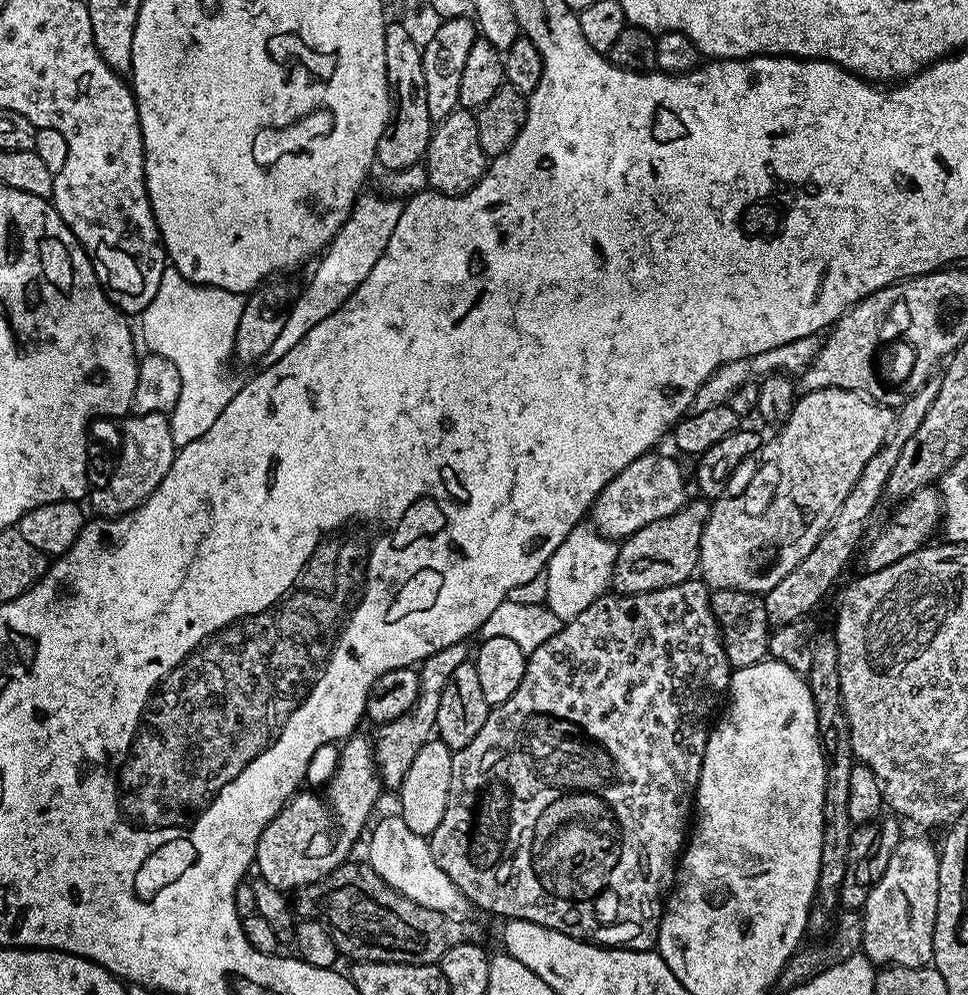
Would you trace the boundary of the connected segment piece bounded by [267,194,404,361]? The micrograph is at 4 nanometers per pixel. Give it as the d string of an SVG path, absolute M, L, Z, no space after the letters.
M361 194L356 199L356 205L352 207L342 230L338 230L336 237L328 243L319 257L320 265L313 270L308 285L302 288L292 304L286 326L282 326L282 334L274 338L274 346L267 355L269 361L282 358L290 350L294 350L294 346L298 346L298 342L302 342L302 338L306 338L306 334L310 334L310 330L318 326L318 322L322 322L322 318L334 314L334 310L338 310L338 306L342 306L342 302L346 302L346 298L354 294L366 274L374 270L374 262L382 258L386 242L390 242L390 234L394 234L394 226L398 226L398 218L402 218L404 204L399 199L389 198L384 194L368 195Z

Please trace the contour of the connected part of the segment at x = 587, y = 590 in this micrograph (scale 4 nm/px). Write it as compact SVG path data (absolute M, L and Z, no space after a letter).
M592 526L572 528L564 541L557 544L546 561L548 574L546 605L563 622L578 618L586 606L590 606L599 596L609 591L612 572L615 570L618 544L608 539Z

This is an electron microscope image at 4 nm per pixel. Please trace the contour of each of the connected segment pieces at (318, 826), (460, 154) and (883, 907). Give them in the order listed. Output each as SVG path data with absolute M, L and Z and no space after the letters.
M349 735L343 741L340 765L332 780L332 808L336 813L332 816L331 810L314 793L301 790L277 811L266 830L260 832L258 846L254 850L254 868L260 871L257 872L259 879L270 886L281 890L299 890L318 882L345 863L351 857L348 855L356 839L365 835L373 819L372 807L382 793L382 785L373 741L355 735Z
M456 107L433 127L422 167L428 175L429 185L448 198L459 198L466 194L484 177L484 171L490 167L490 160L478 142L476 118L469 109Z
M905 835L898 846L894 846L886 874L878 878L862 909L862 952L873 965L926 968L932 964L934 922L938 914L939 865L937 845L920 836Z

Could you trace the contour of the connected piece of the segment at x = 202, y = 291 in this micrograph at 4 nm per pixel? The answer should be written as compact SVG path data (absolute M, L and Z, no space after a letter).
M168 266L158 294L139 313L138 332L148 343L147 351L170 358L178 366L178 378L182 378L182 394L178 394L178 402L170 414L170 434L177 449L194 442L194 438L202 438L218 422L218 414L230 406L230 398L234 398L238 384L228 377L228 359L231 361L234 356L241 307L237 293L192 284L179 270Z

